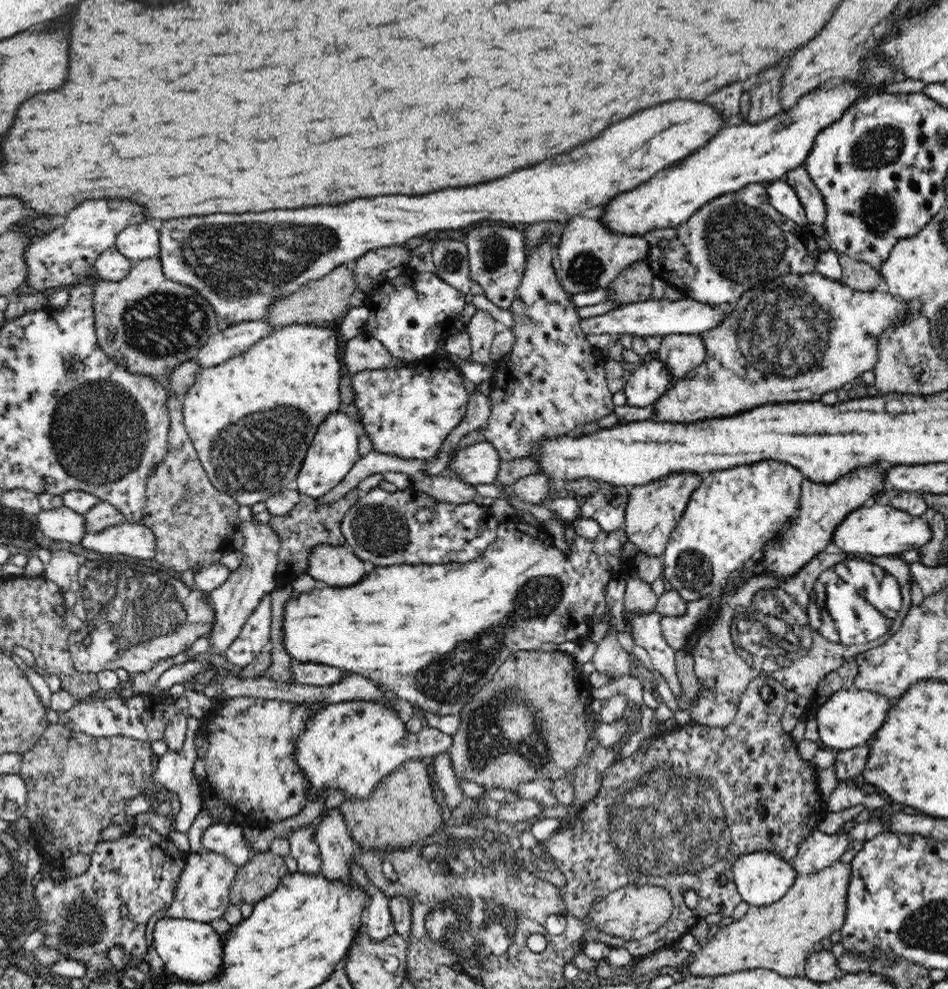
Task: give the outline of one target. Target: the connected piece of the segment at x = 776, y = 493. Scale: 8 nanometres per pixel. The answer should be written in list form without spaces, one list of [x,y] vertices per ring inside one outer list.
[[[764,460],[755,464],[737,466],[723,471],[712,471],[703,475],[700,479],[700,484],[698,484],[698,488],[694,490],[694,494],[690,494],[688,506],[686,506],[682,518],[680,518],[678,524],[676,524],[676,528],[672,531],[670,540],[663,552],[664,563],[662,578],[667,584],[667,588],[680,593],[680,596],[686,602],[692,602],[700,600],[700,598],[706,598],[706,596],[716,596],[716,594],[720,594],[724,580],[730,577],[734,571],[738,572],[742,569],[758,550],[762,550],[762,546],[764,546],[776,532],[780,532],[780,528],[786,524],[786,520],[788,520],[790,516],[794,516],[796,513],[794,510],[799,508],[800,504],[800,488],[802,488],[802,474],[798,472],[795,466],[790,466],[790,464],[782,463],[778,460]]]

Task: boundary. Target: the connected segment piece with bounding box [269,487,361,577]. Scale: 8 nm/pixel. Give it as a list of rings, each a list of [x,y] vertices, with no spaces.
[[[356,487],[340,500],[323,505],[316,505],[316,499],[303,495],[301,501],[289,514],[271,517],[269,523],[281,540],[281,547],[278,551],[278,571],[284,572],[286,570],[291,577],[300,575],[305,572],[306,566],[308,566],[308,554],[314,546],[318,546],[318,544],[345,545],[341,522],[360,494],[360,490]]]

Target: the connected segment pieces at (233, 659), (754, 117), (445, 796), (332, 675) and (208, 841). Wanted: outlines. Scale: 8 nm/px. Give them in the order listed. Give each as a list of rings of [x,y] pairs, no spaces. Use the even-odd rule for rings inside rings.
[[[271,592],[264,594],[248,620],[242,626],[238,638],[225,650],[229,664],[248,666],[261,652],[269,648],[271,639]]]
[[[782,64],[766,68],[750,88],[751,107],[746,122],[760,124],[781,112],[780,91],[785,70]]]
[[[448,751],[440,752],[432,756],[432,766],[434,767],[434,777],[432,780],[442,794],[440,802],[444,812],[454,811],[464,800],[463,791],[459,785],[460,778],[454,772],[452,759]]]
[[[292,661],[292,673],[299,684],[312,686],[332,686],[340,684],[348,676],[348,672],[324,664]]]
[[[213,822],[202,831],[200,842],[206,850],[223,854],[240,867],[256,854],[248,850],[242,826]]]

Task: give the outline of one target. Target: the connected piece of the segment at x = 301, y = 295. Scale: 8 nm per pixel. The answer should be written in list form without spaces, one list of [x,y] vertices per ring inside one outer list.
[[[342,264],[320,280],[303,284],[292,296],[277,300],[270,305],[265,321],[279,328],[294,324],[327,325],[336,318],[345,316],[350,309],[348,300],[356,289],[357,280],[355,280],[352,264]]]

